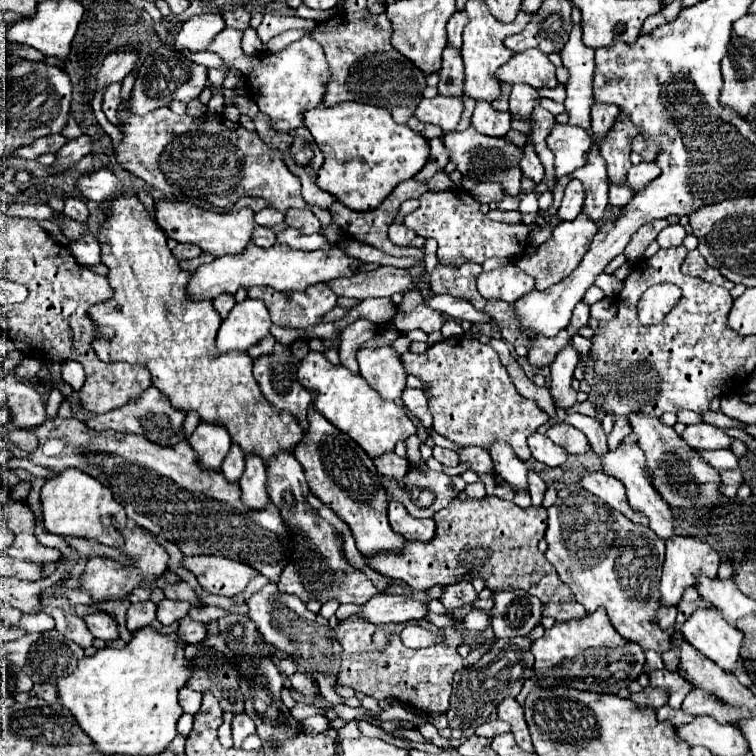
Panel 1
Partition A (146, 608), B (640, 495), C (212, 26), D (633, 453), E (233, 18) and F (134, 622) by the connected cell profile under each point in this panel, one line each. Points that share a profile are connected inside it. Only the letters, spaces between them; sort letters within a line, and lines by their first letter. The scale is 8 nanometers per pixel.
A F
B D
C
E

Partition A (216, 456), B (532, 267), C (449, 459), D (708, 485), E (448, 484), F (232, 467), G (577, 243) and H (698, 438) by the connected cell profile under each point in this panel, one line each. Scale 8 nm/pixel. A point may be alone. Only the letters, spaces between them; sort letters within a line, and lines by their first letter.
A
B G
C
D
E
F
H

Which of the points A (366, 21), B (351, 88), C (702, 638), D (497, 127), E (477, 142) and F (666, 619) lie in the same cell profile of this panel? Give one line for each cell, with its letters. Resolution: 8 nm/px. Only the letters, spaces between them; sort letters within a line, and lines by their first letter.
A B
C
D
E
F

